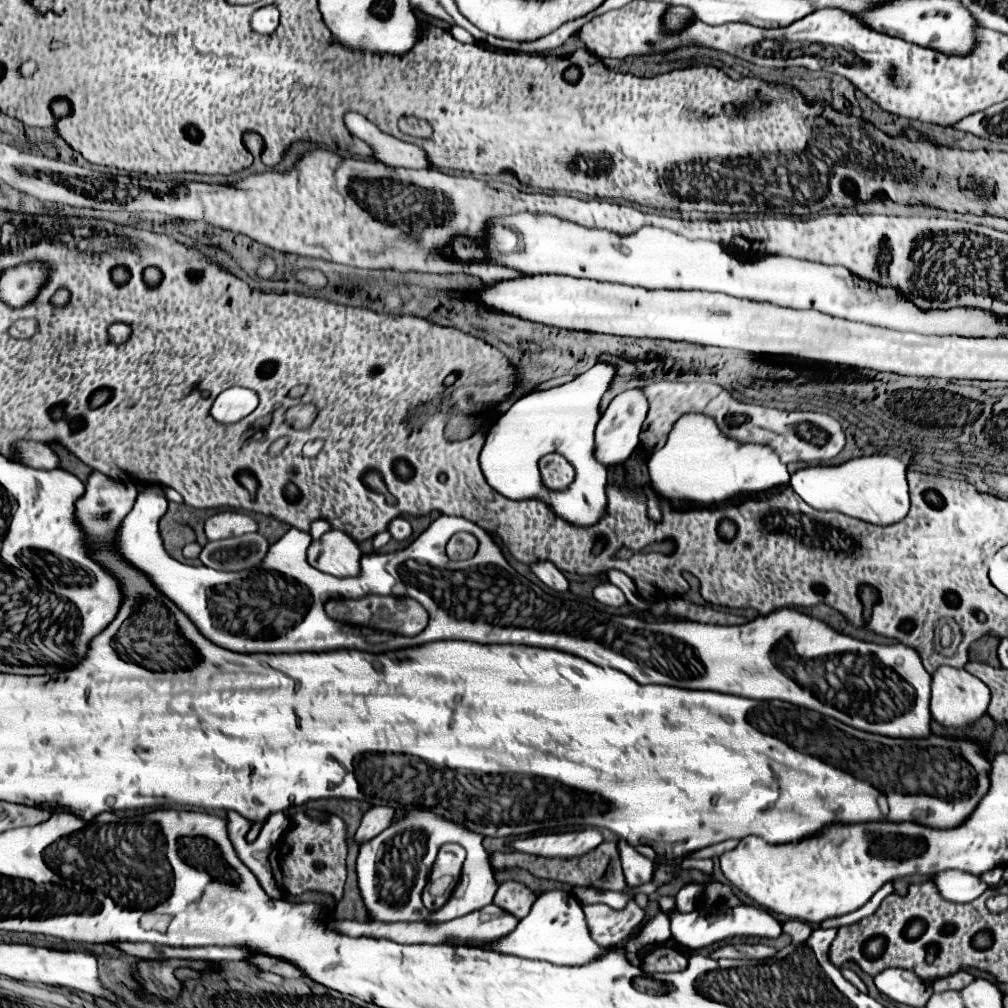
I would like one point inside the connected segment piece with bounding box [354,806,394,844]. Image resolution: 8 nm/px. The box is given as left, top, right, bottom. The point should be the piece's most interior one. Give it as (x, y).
(378, 818)

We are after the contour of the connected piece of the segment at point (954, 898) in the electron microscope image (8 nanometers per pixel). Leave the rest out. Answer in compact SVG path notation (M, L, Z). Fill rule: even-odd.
M942 872L934 876L940 894L950 902L972 902L988 886L974 874L964 872Z

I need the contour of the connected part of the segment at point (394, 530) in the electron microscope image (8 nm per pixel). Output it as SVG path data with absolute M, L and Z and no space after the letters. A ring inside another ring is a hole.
M394 518L394 520L390 522L388 532L392 534L394 540L406 540L406 538L412 534L412 528L410 528L408 520L404 520L404 518Z

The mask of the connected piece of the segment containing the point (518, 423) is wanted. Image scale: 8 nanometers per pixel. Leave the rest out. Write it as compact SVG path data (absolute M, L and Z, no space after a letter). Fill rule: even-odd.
M606 362L578 376L576 380L558 388L534 390L520 396L498 420L492 424L486 444L480 452L480 466L488 484L496 492L512 500L540 498L564 520L578 526L596 524L606 512L606 466L594 456L594 430L600 420L598 404L608 390L616 370ZM548 454L562 454L576 468L576 482L562 492L548 490L540 482L538 460Z

